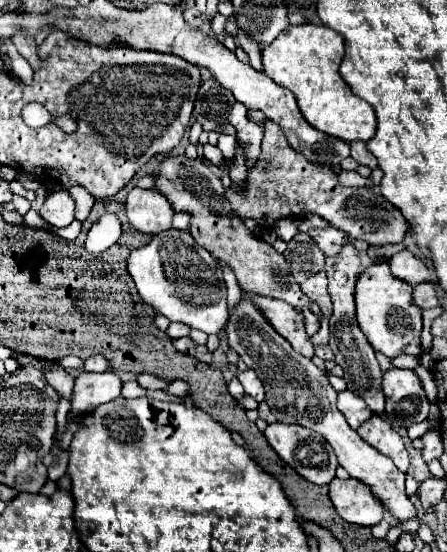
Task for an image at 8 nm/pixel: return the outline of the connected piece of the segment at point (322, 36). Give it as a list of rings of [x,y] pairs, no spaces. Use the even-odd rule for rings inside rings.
[[[305,23],[305,25],[299,25],[299,27],[291,25],[283,33],[279,33],[279,37],[271,45],[263,47],[263,67],[265,67],[267,77],[271,77],[281,87],[287,87],[295,95],[301,113],[305,115],[305,119],[315,129],[319,129],[319,131],[323,131],[323,133],[327,133],[331,137],[337,137],[337,139],[341,139],[345,143],[369,141],[375,135],[375,127],[377,127],[375,111],[367,101],[353,95],[349,91],[349,85],[339,75],[339,65],[341,65],[343,55],[345,55],[345,39],[343,39],[341,33],[333,31],[331,27],[313,25],[313,23]]]

